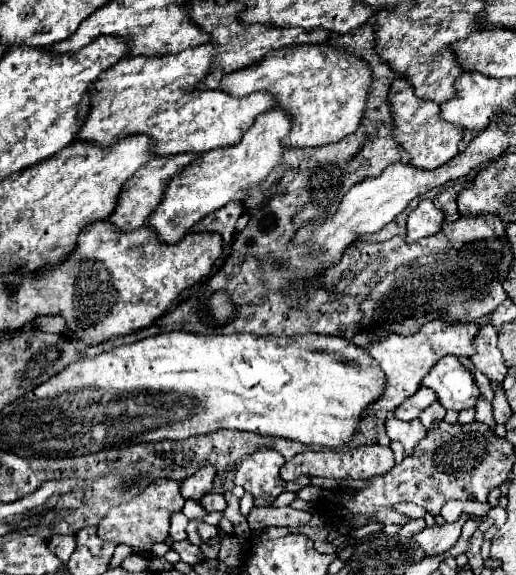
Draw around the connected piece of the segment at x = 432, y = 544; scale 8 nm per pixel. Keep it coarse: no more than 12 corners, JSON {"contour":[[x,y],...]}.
{"contour":[[468,520],[424,528],[414,536],[428,558],[444,554],[460,538]]}

